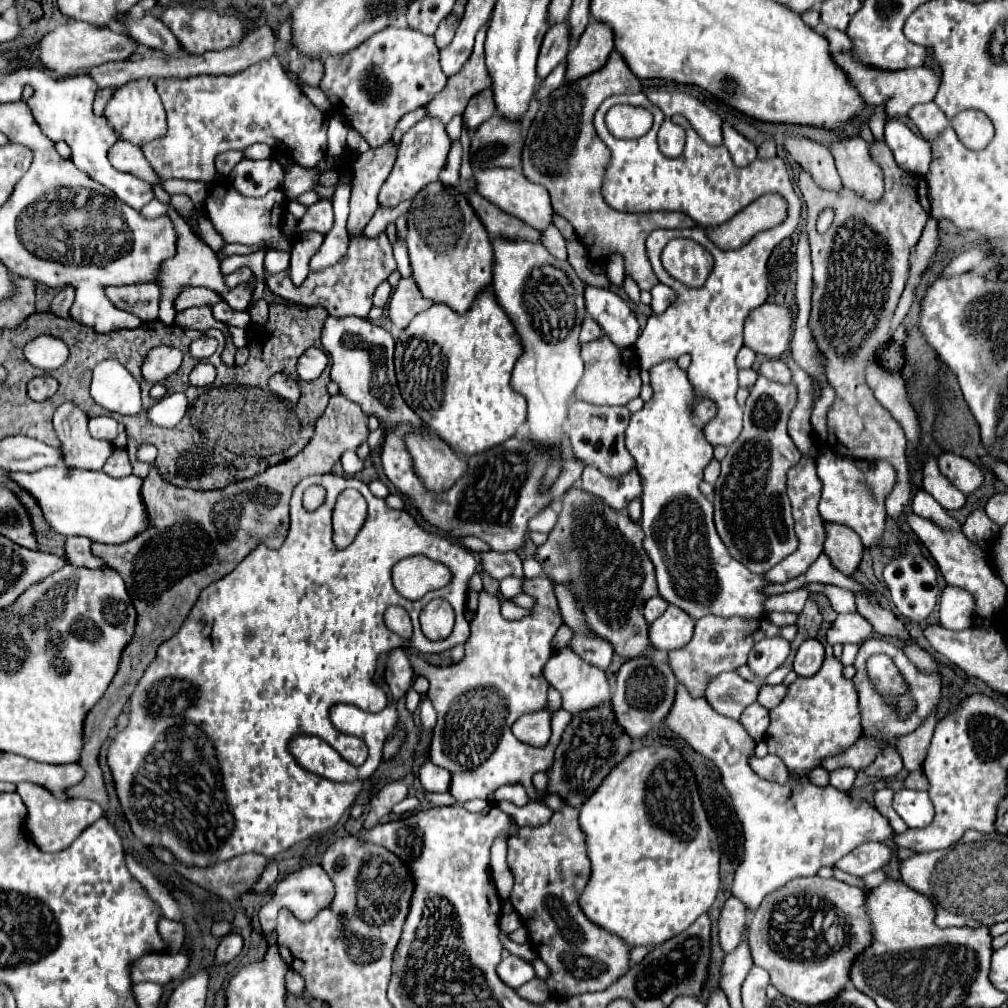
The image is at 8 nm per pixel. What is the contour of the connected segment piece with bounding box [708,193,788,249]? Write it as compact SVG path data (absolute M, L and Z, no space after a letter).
M766 193L758 197L758 201L746 205L746 209L736 213L724 225L708 229L708 237L720 249L740 249L742 245L746 245L746 241L752 241L754 235L758 235L760 231L778 227L786 217L786 199L778 193Z

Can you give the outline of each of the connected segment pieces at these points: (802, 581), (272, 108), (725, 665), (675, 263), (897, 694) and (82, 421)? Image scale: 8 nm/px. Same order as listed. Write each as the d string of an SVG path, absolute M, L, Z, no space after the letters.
M824 553L808 567L806 573L798 575L796 579L790 579L784 585L770 585L770 589L766 589L766 595L778 595L778 593L796 591L796 589L800 589L800 587L804 587L808 583L832 583L832 585L838 585L838 587L844 587L844 589L850 589L850 591L864 591L874 599L874 595L870 591L866 591L862 585L858 585L852 577L838 571Z
M276 57L250 65L242 73L234 75L198 75L188 79L158 79L156 89L166 109L168 131L160 141L142 145L146 161L162 177L188 179L188 181L214 181L214 159L218 153L228 149L246 149L252 143L266 143L280 153L292 155L296 163L314 168L326 155L328 120L326 114L318 111L312 101L300 91L300 85L292 81Z
M706 615L706 617L696 621L694 637L688 645L684 645L681 649L669 651L668 663L670 663L676 679L688 687L692 697L698 698L704 695L706 685L714 677L718 677L718 673L736 671L738 667L746 665L748 653L754 647L754 643L758 643L764 637L784 637L784 639L792 641L796 637L796 631L798 631L796 625L778 627L770 621L766 621L764 615L762 617L750 617L750 621L746 621L744 617L722 619L722 617Z
M672 239L662 251L662 265L682 285L698 289L706 283L714 259L692 239Z
M874 655L868 659L868 675L876 689L890 697L892 705L898 705L898 709L906 715L914 709L914 701L910 697L910 691L906 689L906 683L902 681L898 669L886 655Z
M62 403L54 413L54 421L62 441L64 465L98 471L114 453L112 441L94 439L88 433L88 417L72 403Z

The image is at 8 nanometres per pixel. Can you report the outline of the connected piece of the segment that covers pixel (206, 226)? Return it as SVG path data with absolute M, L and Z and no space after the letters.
M200 215L200 219L198 219L198 227L200 227L200 237L216 251L216 253L220 253L220 249L224 249L226 247L226 243L222 241L222 237L214 231L214 227L212 227L212 223L210 221L206 221L208 217L206 215Z

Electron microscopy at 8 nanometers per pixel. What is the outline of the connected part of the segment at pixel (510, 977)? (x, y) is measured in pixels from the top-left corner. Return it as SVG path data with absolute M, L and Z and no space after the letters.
M514 955L502 959L500 965L498 965L498 975L500 975L500 979L502 979L506 985L510 985L512 989L516 989L516 987L520 987L522 983L526 983L526 981L531 978L531 973L534 973L534 967L532 967L528 961L524 961L524 959L520 959L520 957L514 957Z

